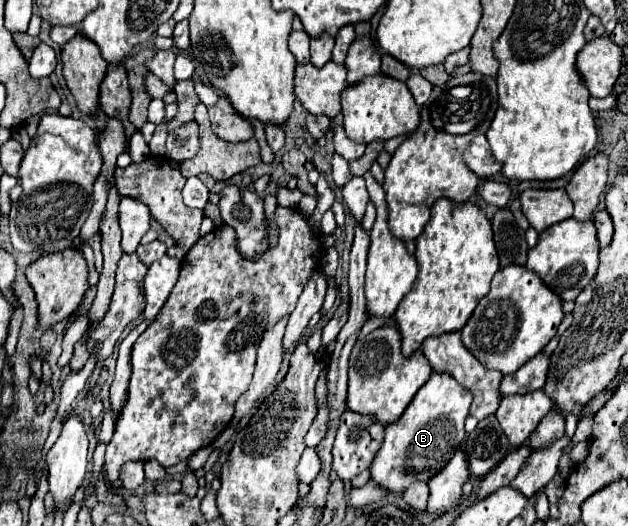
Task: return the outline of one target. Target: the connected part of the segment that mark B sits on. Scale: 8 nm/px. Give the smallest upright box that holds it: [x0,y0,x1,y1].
[371,370,473,492]

